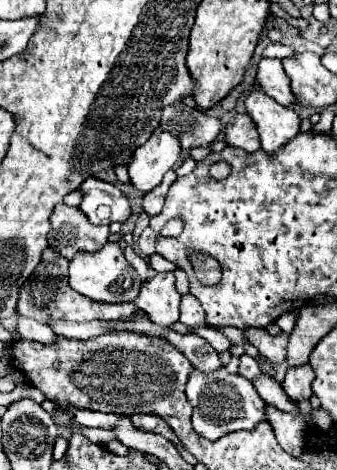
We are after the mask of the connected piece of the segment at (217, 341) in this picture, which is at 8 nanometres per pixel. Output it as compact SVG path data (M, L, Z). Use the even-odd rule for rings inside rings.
M203 327L203 329L195 329L195 333L199 335L199 337L203 337L205 341L209 341L211 343L211 347L215 349L215 351L223 352L229 350L231 343L221 332L217 329L213 329L213 327Z

